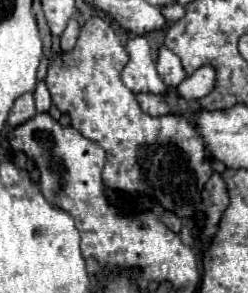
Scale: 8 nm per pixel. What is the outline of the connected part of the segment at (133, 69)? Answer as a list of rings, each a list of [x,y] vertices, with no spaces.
[[[132,37],[126,43],[126,51],[130,55],[130,61],[126,69],[122,71],[122,81],[132,93],[154,93],[154,95],[166,95],[170,87],[160,79],[156,71],[156,61],[150,53],[150,45],[146,37]]]

